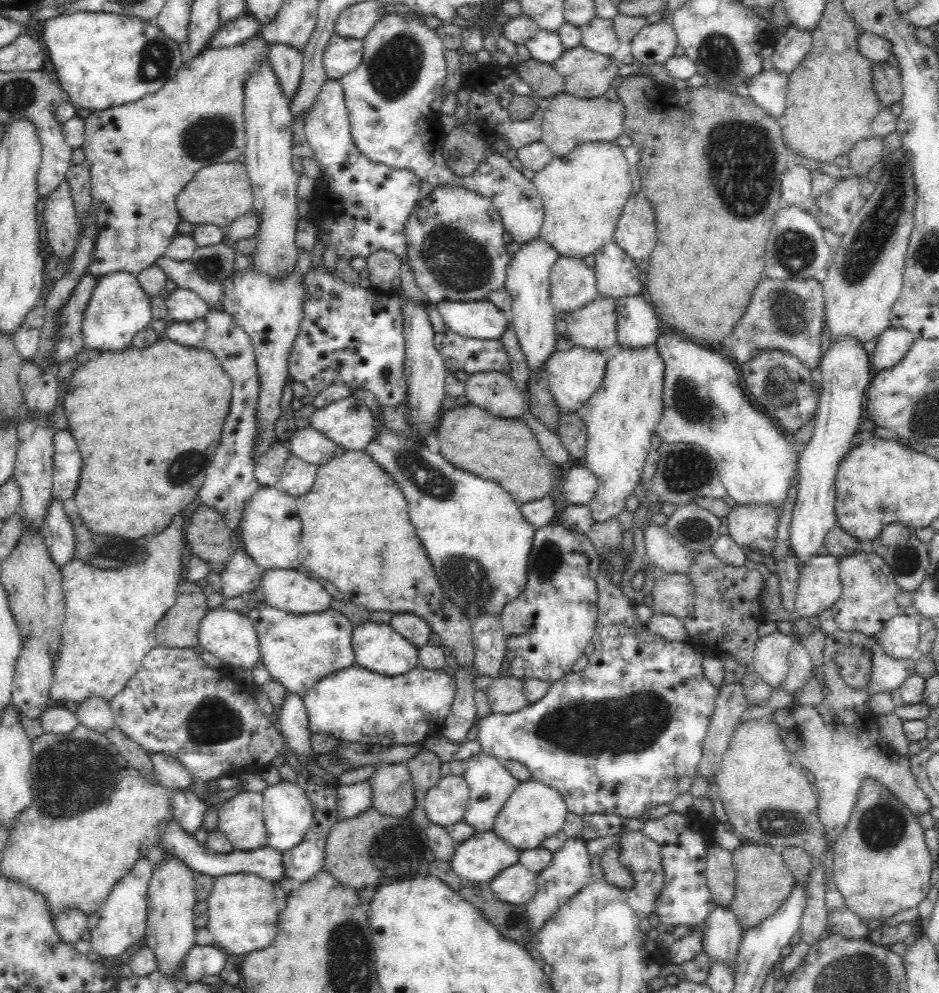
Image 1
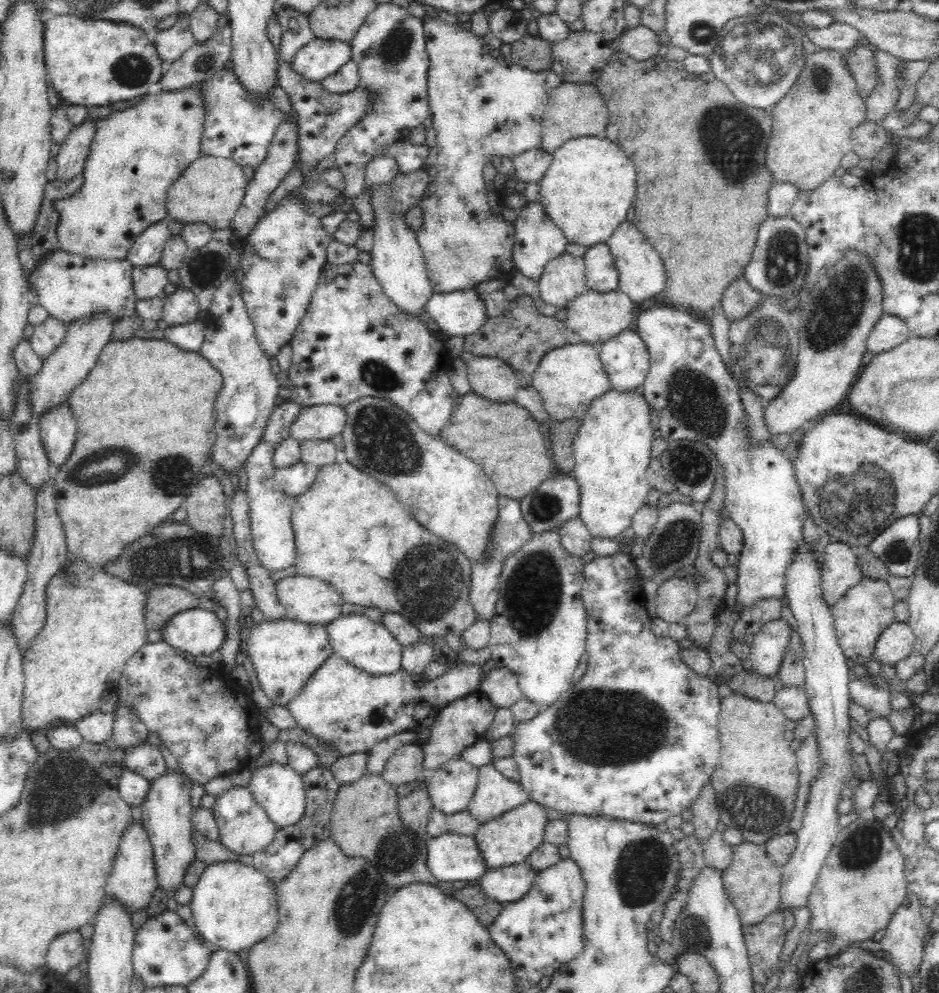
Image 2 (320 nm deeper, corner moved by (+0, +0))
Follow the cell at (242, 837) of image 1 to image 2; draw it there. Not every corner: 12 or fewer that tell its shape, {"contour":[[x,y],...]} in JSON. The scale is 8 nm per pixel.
{"contour":[[235,785],[210,809],[219,841],[254,854],[277,826],[248,786]]}

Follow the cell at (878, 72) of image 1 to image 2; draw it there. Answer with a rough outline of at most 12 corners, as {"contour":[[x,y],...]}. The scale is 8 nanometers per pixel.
{"contour":[[861,43],[842,54],[863,99],[876,86],[873,48]]}

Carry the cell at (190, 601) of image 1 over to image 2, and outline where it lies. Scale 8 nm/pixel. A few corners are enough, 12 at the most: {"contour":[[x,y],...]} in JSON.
{"contour":[[174,586],[146,591],[144,622],[160,629],[168,618],[196,608],[198,597]]}

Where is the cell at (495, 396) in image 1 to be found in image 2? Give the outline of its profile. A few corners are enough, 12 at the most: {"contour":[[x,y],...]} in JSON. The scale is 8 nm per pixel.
{"contour":[[475,356],[466,364],[472,391],[514,401],[520,383],[507,362]]}

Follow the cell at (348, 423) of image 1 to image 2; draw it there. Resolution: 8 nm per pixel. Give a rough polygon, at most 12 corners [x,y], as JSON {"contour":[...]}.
{"contour":[[305,406],[292,422],[296,440],[328,440],[346,424],[344,407]]}

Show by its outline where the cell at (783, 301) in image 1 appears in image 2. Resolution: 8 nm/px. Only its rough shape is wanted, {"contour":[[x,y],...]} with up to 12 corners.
{"contour":[[740,274],[719,304],[728,321],[745,318],[767,297]]}

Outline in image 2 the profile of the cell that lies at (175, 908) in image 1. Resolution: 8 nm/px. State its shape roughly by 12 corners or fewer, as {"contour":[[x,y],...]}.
{"contour":[[171,770],[148,782],[141,820],[159,888],[182,884],[195,859],[193,780]]}

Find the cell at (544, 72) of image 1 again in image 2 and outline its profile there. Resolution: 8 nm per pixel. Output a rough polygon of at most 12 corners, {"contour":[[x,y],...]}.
{"contour":[[526,32],[511,42],[513,60],[528,70],[552,64],[551,43]]}

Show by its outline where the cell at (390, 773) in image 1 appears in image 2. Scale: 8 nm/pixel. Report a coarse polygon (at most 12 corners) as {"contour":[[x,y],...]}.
{"contour":[[404,743],[386,761],[382,778],[394,787],[425,768],[422,745]]}

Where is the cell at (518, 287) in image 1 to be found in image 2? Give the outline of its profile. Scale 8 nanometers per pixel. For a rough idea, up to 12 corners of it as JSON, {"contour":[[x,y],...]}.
{"contour":[[540,198],[517,214],[514,257],[519,274],[538,281],[565,252],[564,233]]}

